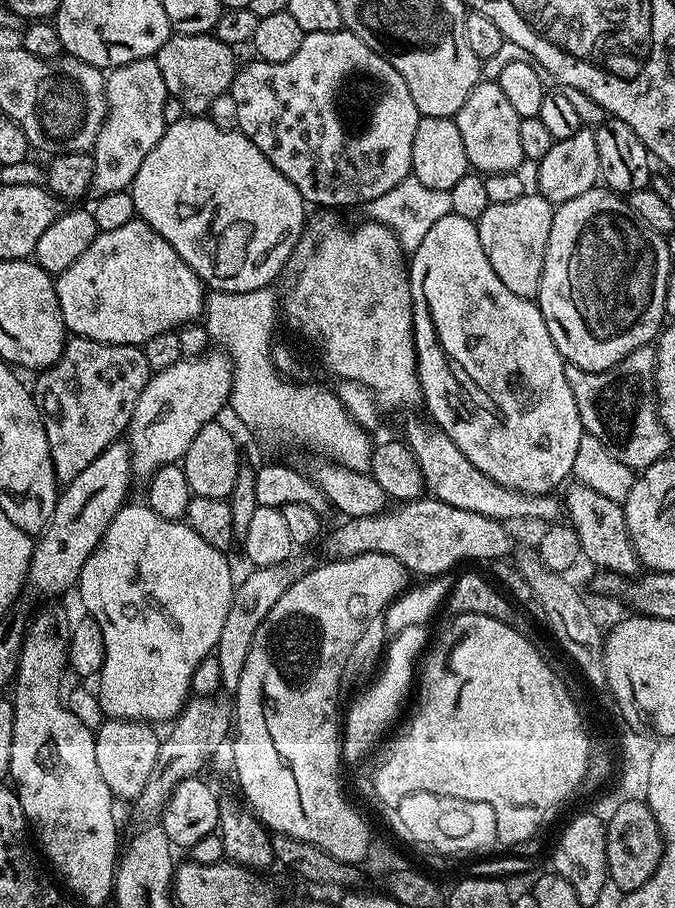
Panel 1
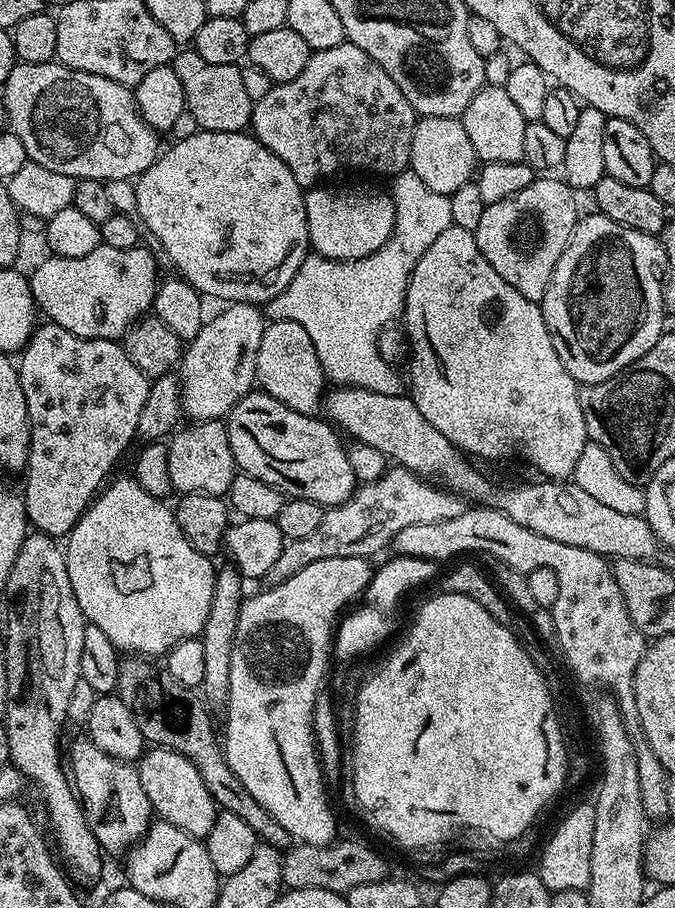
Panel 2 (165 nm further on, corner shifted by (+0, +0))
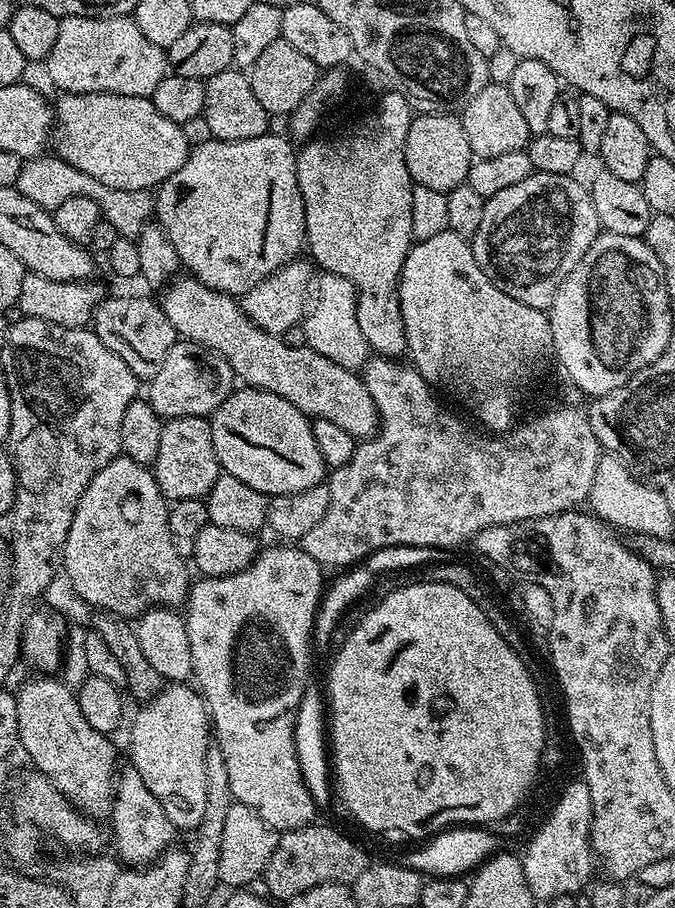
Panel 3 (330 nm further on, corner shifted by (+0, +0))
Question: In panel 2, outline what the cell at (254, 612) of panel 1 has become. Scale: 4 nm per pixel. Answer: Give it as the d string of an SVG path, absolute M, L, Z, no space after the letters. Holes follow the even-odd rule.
M389 467L382 478L360 484L346 503L336 508L325 508L322 522L314 529L314 534L310 534L310 538L287 541L274 566L270 566L267 583L286 582L286 578L294 578L298 570L306 570L310 562L322 562L322 558L375 557L375 552L387 549L398 530L403 530L405 526L458 518L465 507L465 501L455 492L445 490L425 477L416 476L409 468Z

